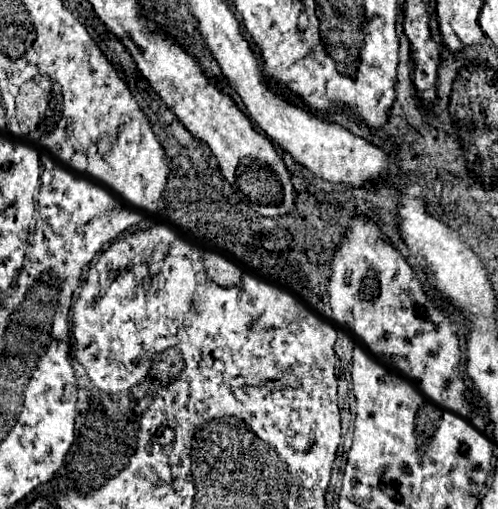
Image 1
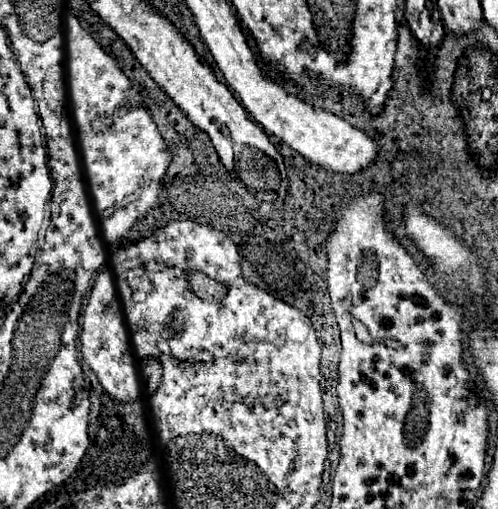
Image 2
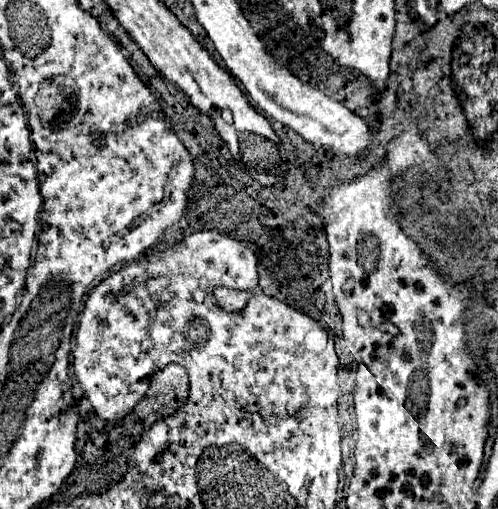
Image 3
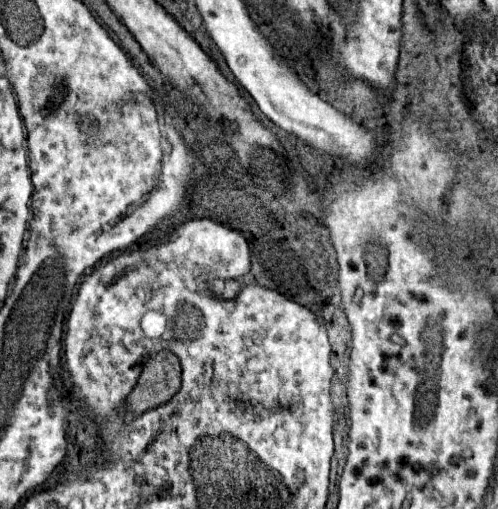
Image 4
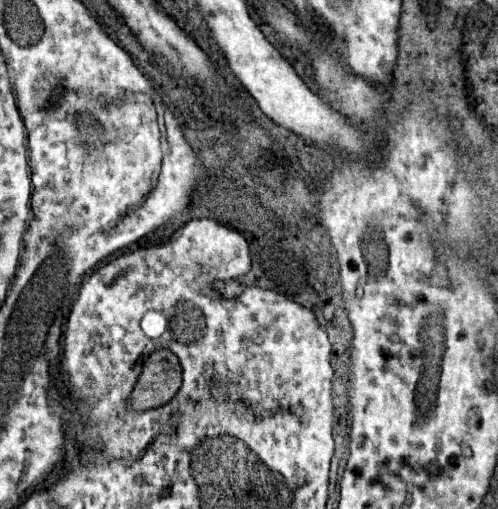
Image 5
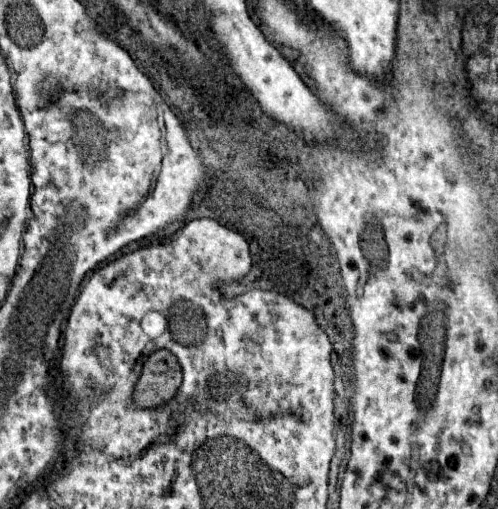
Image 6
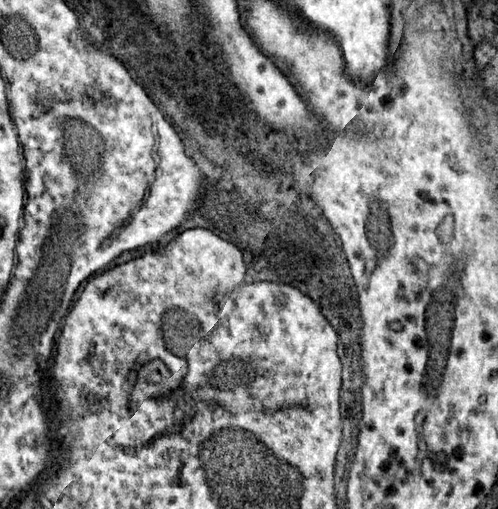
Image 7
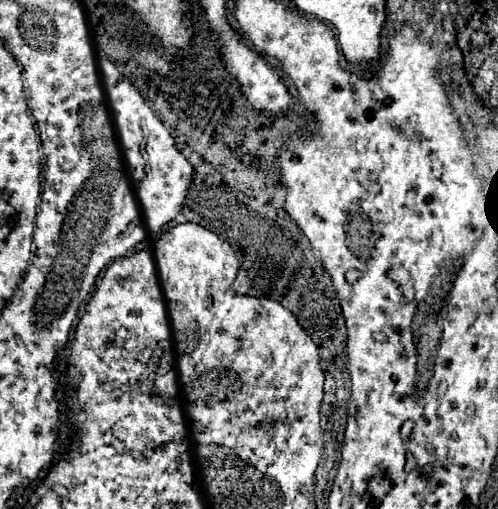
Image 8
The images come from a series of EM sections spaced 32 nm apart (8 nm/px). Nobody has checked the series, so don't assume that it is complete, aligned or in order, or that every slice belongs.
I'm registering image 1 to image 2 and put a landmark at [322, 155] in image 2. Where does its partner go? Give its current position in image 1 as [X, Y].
[326, 164]

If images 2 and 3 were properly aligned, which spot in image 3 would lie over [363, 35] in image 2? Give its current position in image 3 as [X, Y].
[365, 21]

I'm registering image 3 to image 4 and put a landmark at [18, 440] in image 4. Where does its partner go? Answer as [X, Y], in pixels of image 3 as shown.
[26, 452]

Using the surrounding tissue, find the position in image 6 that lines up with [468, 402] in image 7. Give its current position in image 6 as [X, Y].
[462, 412]

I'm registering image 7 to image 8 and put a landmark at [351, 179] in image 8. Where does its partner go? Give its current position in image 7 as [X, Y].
[370, 165]

